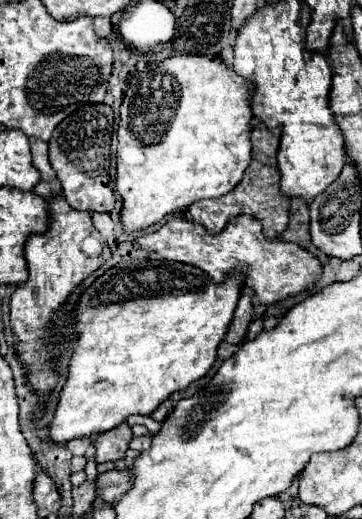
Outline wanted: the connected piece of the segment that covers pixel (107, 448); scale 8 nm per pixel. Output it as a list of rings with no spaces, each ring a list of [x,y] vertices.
[[[127,422],[119,424],[111,432],[99,434],[97,440],[95,440],[95,448],[97,448],[95,460],[97,460],[97,464],[115,462],[115,460],[125,458],[125,452],[129,448],[129,440],[131,440],[131,428],[127,426]]]

